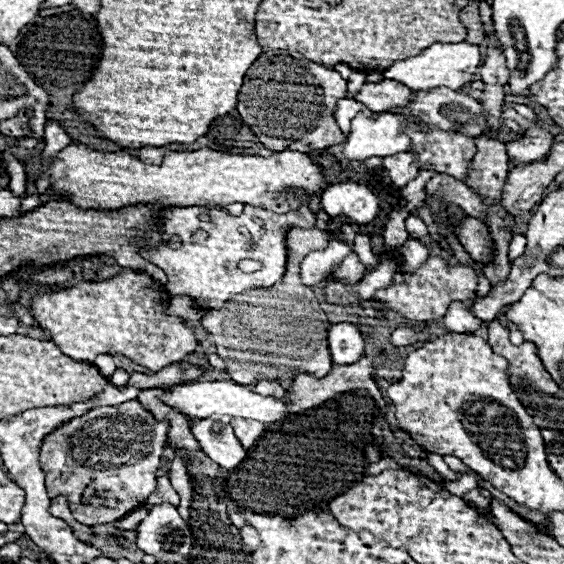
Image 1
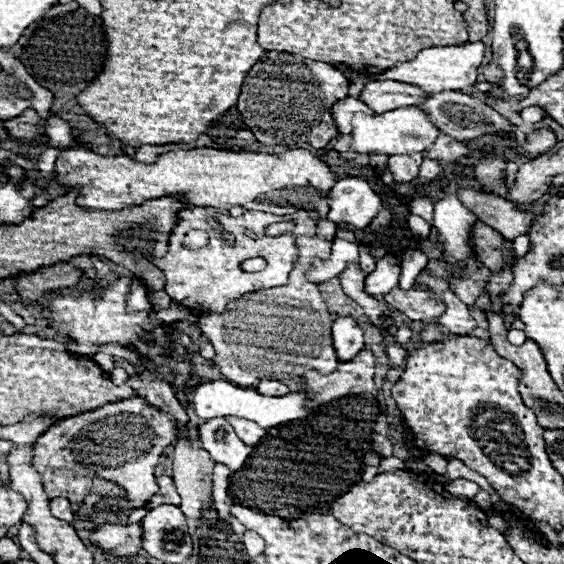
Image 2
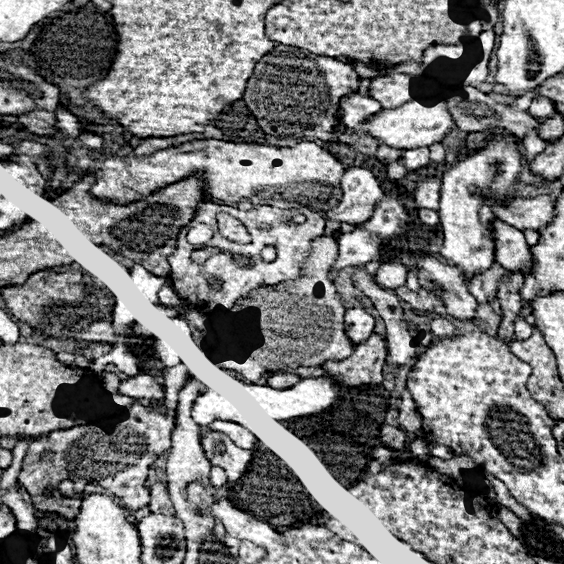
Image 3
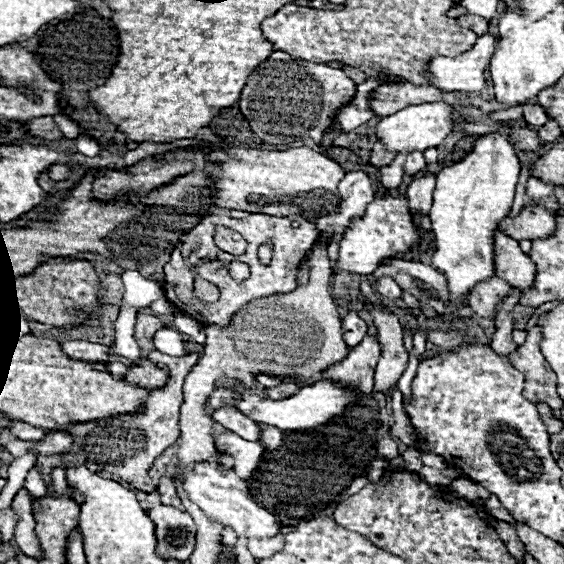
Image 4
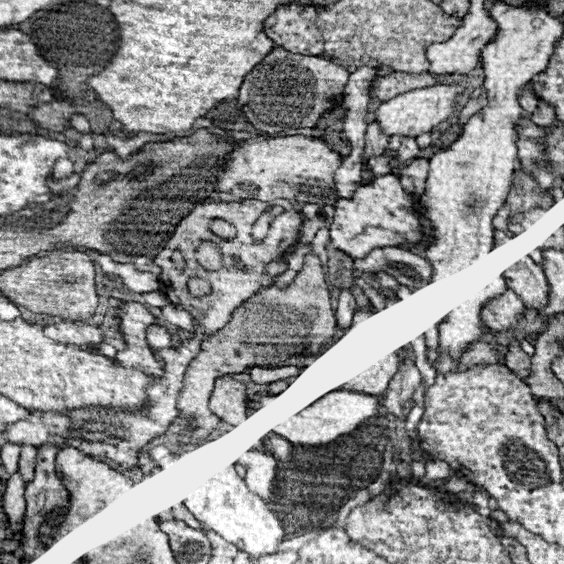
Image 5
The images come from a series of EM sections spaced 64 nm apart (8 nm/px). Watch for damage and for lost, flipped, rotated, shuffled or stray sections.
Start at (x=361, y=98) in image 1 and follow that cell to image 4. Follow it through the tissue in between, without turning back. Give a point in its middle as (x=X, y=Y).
(x=387, y=99)

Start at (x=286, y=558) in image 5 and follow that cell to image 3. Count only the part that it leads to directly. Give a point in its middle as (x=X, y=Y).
(x=251, y=553)

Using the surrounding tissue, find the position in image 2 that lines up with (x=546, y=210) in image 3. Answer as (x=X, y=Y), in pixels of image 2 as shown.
(x=539, y=218)

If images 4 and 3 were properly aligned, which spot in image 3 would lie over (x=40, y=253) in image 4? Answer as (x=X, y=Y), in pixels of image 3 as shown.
(x=33, y=261)

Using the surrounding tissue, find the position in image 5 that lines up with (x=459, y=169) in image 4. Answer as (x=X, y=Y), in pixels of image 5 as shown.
(x=451, y=158)

